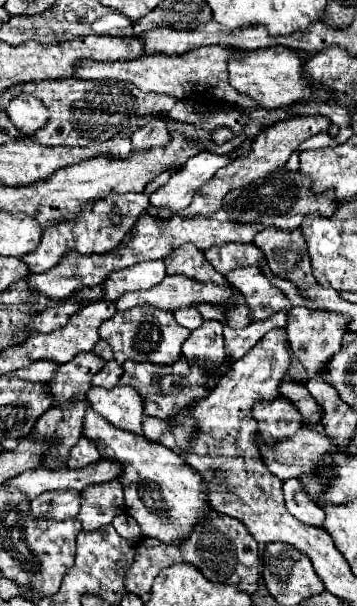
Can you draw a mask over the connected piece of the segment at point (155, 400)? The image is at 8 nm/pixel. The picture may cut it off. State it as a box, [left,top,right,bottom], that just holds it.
[119,357,231,421]

